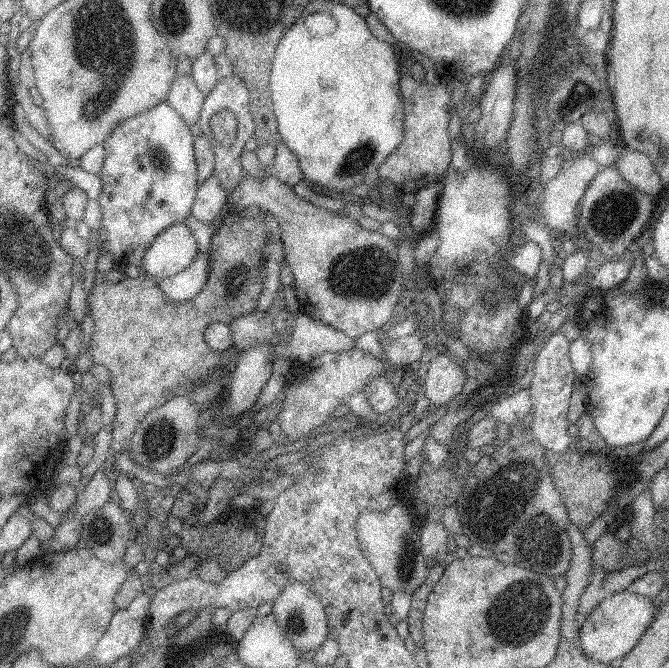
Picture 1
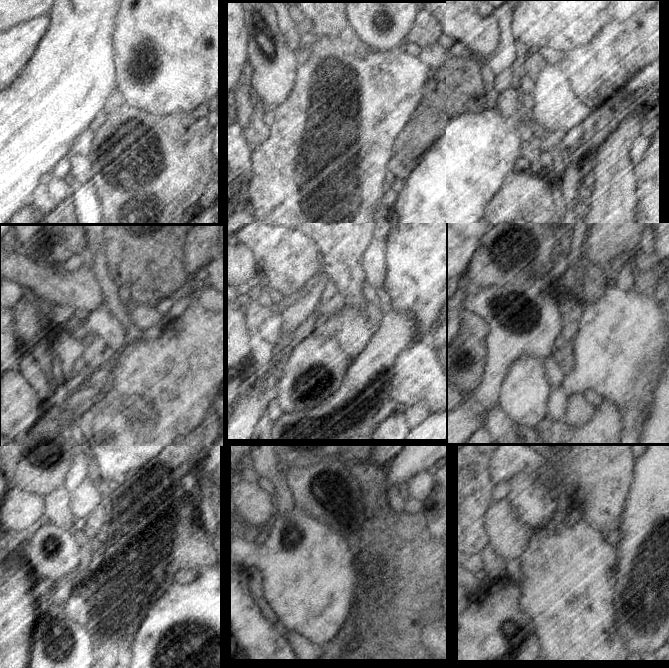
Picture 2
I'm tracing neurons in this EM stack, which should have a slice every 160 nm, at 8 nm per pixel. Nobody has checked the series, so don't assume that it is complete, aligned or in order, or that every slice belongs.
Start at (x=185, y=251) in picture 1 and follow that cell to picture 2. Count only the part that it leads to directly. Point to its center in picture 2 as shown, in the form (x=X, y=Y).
(x=521, y=394)

